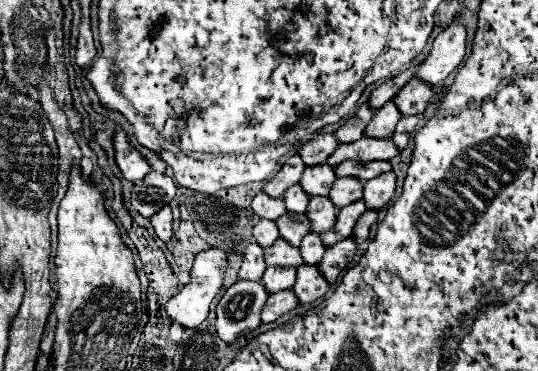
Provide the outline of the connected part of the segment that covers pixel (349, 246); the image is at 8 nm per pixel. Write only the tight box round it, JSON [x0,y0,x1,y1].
[318,237,358,285]

